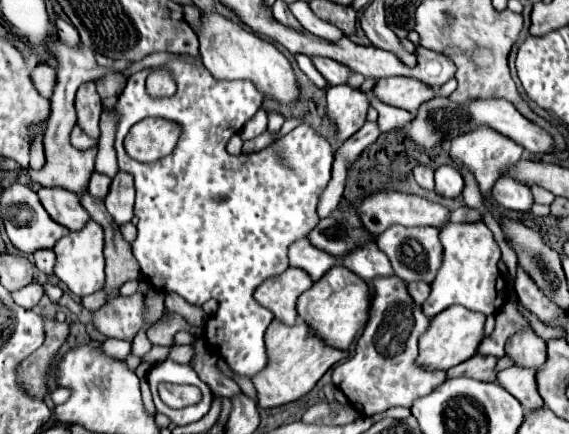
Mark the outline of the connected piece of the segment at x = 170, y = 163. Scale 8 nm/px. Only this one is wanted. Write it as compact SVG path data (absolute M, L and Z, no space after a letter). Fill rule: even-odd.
M173 58L171 62L163 64L163 68L165 68L169 74L173 74L173 80L175 80L175 84L177 84L177 92L175 92L169 100L167 100L167 98L165 98L165 100L157 100L157 98L147 96L147 92L145 92L145 78L149 76L151 68L145 68L145 70L135 72L135 74L131 74L131 76L127 78L127 84L125 84L123 92L119 94L117 104L115 104L113 108L109 108L109 112L113 112L113 114L117 116L115 152L117 152L119 170L129 172L129 174L133 176L133 180L135 180L136 196L134 215L139 218L139 222L137 222L137 238L135 238L133 244L131 244L131 246L133 246L133 256L135 256L135 260L139 262L139 268L141 268L141 272L143 272L143 278L147 278L147 280L151 282L153 288L163 290L163 292L175 292L175 294L179 294L181 298L185 298L187 302L193 305L202 306L210 299L215 299L219 302L219 310L215 312L215 318L211 318L211 320L215 320L215 322L209 322L209 326L207 326L207 330L205 330L205 342L207 342L211 348L217 350L217 354L227 362L227 366L229 366L235 374L253 378L253 376L257 376L257 374L267 366L267 362L269 362L269 360L267 360L267 354L265 354L263 334L265 334L267 326L269 326L271 320L273 320L273 312L269 312L267 308L263 308L263 306L253 298L253 292L257 290L257 286L259 286L263 280L267 280L267 278L271 278L271 276L277 276L277 274L281 274L281 272L285 272L285 270L289 268L289 258L287 258L289 244L293 244L293 242L299 240L299 238L305 238L305 236L315 228L315 224L319 222L319 218L317 218L317 200L319 200L319 194L325 190L325 186L327 186L327 182L329 182L329 178L331 178L333 148L331 148L329 140L323 138L323 136L319 136L309 124L301 124L299 128L295 128L295 130L291 132L291 136L283 136L283 138L279 138L273 145L259 152L233 156L225 150L229 138L231 138L235 132L239 132L239 130L243 128L243 124L247 122L247 118L251 118L251 116L257 112L257 108L261 106L261 100L263 100L263 96L261 96L261 92L255 88L255 84L249 82L249 80L231 80L231 82L229 82L229 80L215 80L215 78L207 72L207 68L203 68L201 62L189 62L189 60L183 60L183 58ZM145 116L161 116L161 118L169 118L169 120L175 120L175 122L183 124L183 152L173 152L171 158L161 158L161 160L149 162L149 164L143 164L143 162L137 162L137 160L129 158L127 152L125 152L125 148L123 148L123 138L127 136L131 124L137 124L137 122L143 120Z

